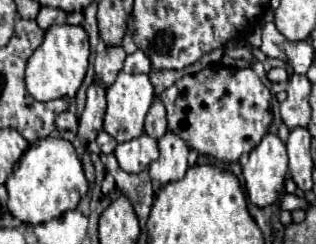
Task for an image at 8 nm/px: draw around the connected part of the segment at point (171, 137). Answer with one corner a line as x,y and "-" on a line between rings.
170,131
158,141
158,145
160,157
148,167
150,179
160,183
162,187
172,181
184,179
188,171
188,145
184,145
184,141
180,141
180,137

